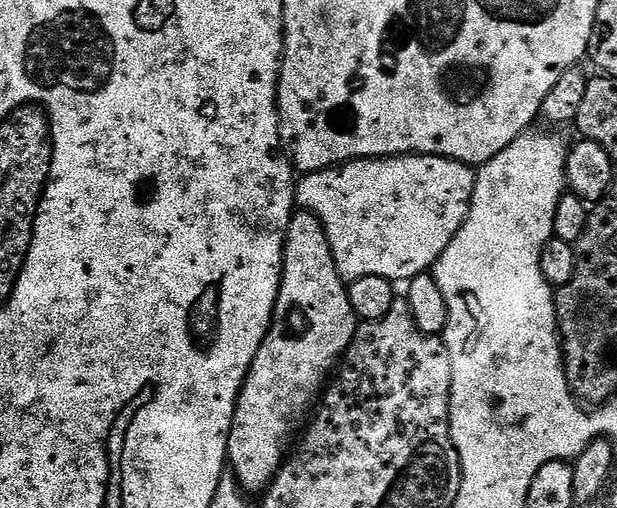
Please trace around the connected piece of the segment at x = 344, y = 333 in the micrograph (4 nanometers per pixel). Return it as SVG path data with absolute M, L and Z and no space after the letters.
M306 212L292 214L291 223L283 240L283 279L279 285L275 314L271 318L271 327L253 360L247 379L243 382L243 391L240 392L239 402L235 405L235 415L227 445L230 469L234 470L239 477L239 483L243 485L244 491L263 492L270 486L275 473L285 461L283 445L291 437L292 439L296 437L297 431L312 413L333 371L340 365L343 355L347 353L355 335L356 325L357 319L349 304L347 286L335 267L333 252L329 248L329 240L325 236L325 228L321 220L315 214Z

